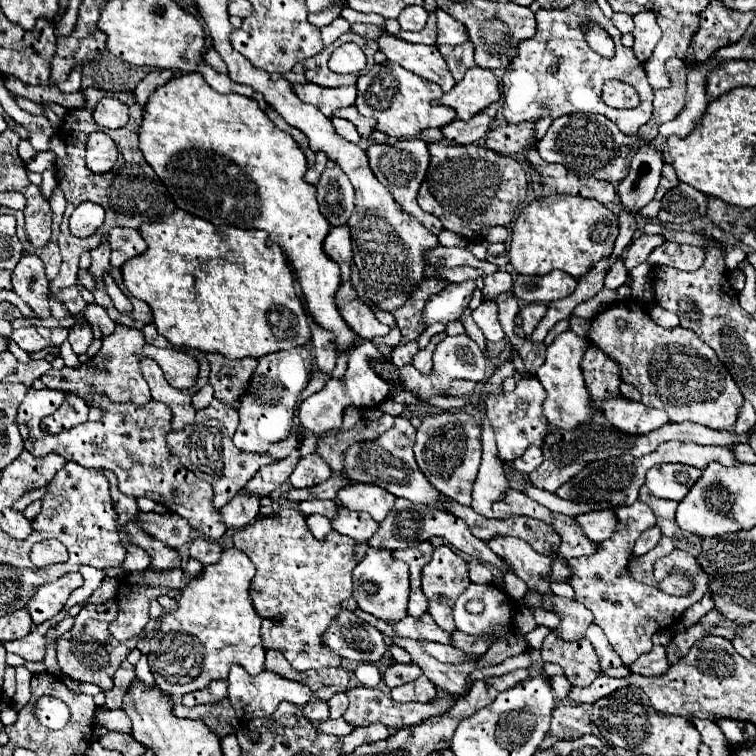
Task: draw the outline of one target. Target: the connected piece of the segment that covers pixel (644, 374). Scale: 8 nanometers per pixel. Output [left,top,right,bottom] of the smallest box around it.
[590,298,742,430]

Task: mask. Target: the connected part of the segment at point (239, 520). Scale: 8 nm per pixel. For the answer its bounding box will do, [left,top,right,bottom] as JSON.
[220,492,260,530]

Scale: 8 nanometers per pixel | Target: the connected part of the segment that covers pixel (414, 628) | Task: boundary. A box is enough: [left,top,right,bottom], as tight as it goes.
[354,608,450,644]

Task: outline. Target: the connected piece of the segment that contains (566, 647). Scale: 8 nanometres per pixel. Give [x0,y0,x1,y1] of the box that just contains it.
[542,632,600,686]

